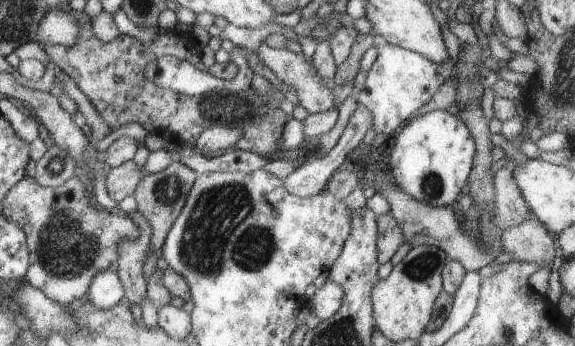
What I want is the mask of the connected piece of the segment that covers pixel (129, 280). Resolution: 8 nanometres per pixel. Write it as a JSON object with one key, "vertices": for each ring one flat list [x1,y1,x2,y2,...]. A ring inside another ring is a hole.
{"vertices":[[145,220,143,234,136,239,120,242,119,258,117,259,117,273,124,288,124,295,130,304,143,303,148,298,148,286,143,278,143,265,150,250,152,228]]}

